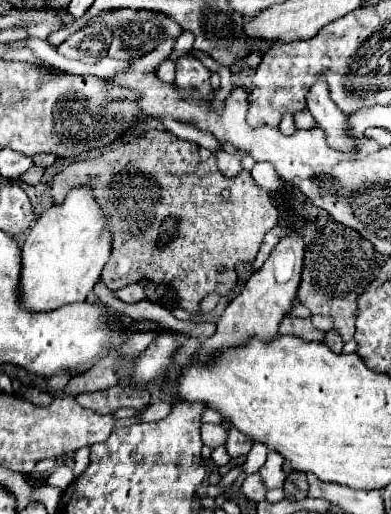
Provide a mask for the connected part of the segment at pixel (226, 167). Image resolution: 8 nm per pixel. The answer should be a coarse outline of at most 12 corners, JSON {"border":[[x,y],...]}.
{"border":[[224,150],[216,154],[220,172],[228,178],[242,172],[242,158],[248,153],[236,154]]}

